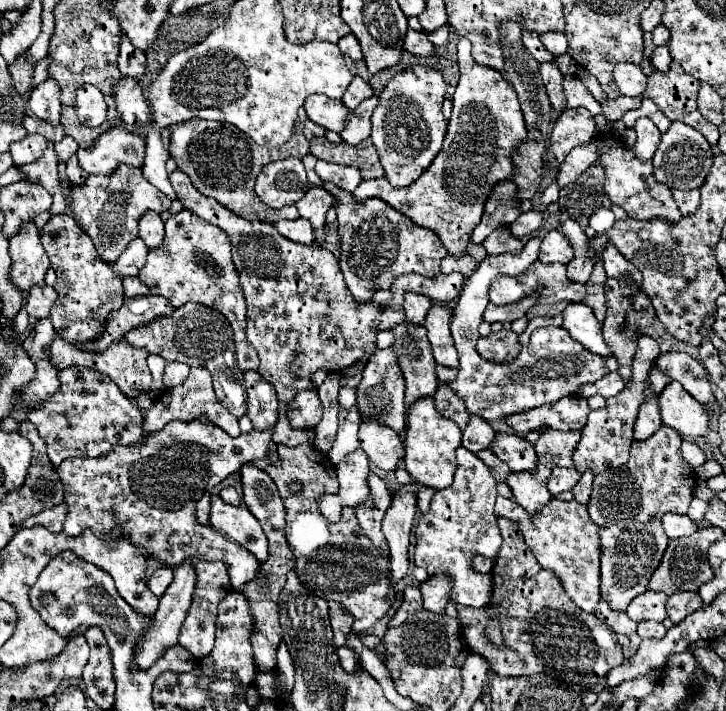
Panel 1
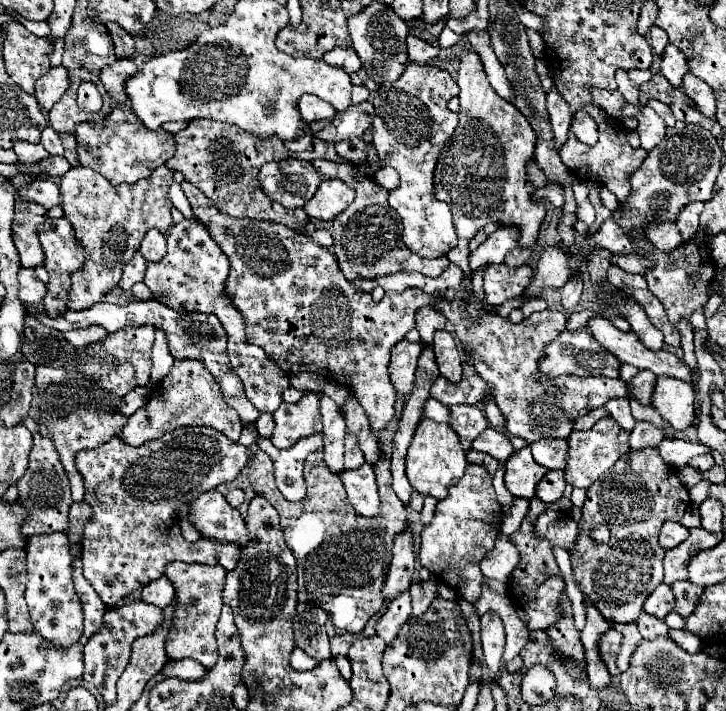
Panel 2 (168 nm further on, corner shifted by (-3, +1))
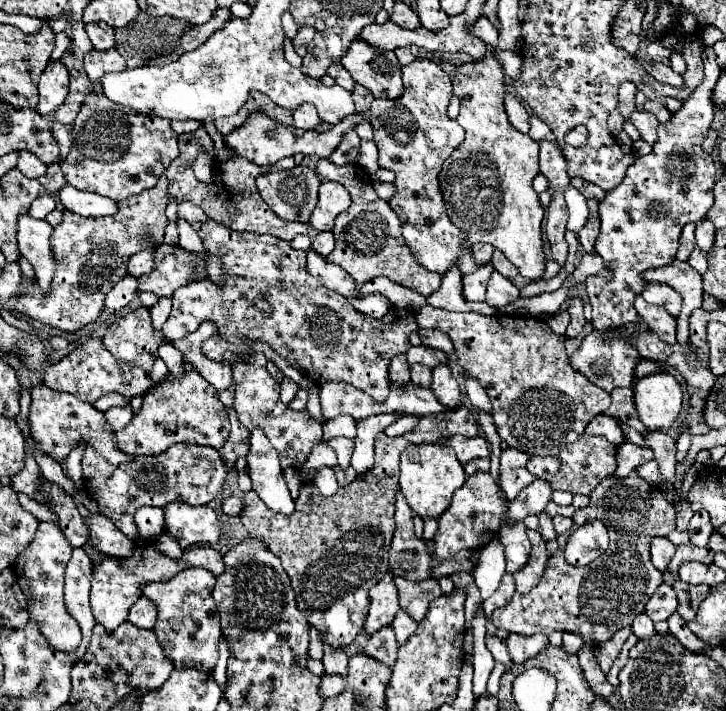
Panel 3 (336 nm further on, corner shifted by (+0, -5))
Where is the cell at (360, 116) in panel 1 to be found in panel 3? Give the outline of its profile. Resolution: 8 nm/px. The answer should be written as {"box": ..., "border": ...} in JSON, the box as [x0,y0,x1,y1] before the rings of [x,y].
{"box":[225,113,365,167],"border":[[[255,113],[251,115],[253,119],[249,119],[243,127],[235,129],[231,135],[225,137],[225,143],[235,149],[241,157],[257,163],[257,165],[263,165],[263,167],[269,167],[269,165],[275,165],[279,159],[283,157],[291,157],[295,153],[303,153],[303,155],[317,155],[317,157],[329,157],[331,151],[341,143],[341,139],[345,137],[345,133],[353,131],[365,117],[361,113],[353,113],[353,115],[347,115],[345,119],[341,119],[337,125],[333,125],[333,129],[325,131],[325,133],[317,133],[317,131],[303,131],[303,129],[297,129],[297,127],[287,127],[287,125],[281,125],[273,119],[269,119],[267,115],[263,113]]]}

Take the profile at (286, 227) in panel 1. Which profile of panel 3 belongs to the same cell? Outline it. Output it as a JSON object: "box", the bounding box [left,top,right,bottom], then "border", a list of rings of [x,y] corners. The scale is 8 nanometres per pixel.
{"box":[313,233,335,257],"border":[[[317,233],[317,237],[313,239],[313,251],[317,251],[319,255],[327,257],[333,249],[335,249],[335,239],[331,233]]]}

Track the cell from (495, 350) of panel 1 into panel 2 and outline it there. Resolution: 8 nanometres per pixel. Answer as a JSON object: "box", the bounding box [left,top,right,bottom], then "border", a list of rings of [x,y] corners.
{"box":[430,299,628,443],"border":[[[436,299],[436,303],[430,307],[440,311],[453,324],[463,351],[472,356],[478,375],[487,383],[496,405],[506,418],[508,433],[522,437],[528,443],[534,443],[540,437],[566,439],[572,433],[576,417],[606,405],[610,399],[628,395],[626,383],[622,379],[576,375],[548,379],[540,373],[544,347],[566,329],[566,315],[560,311],[546,309],[532,313],[522,323],[512,323],[510,319],[492,313],[472,319],[462,299]]]}

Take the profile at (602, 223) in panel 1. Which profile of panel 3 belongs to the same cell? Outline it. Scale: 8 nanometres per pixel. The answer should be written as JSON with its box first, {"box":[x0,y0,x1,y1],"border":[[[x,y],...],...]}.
{"box":[565,185,589,231],"border":[[[569,185],[565,189],[565,201],[567,201],[567,209],[569,209],[569,221],[567,221],[567,229],[569,231],[579,231],[587,219],[589,219],[589,209],[587,209],[587,201],[581,195],[579,189],[575,189],[573,185]]]}

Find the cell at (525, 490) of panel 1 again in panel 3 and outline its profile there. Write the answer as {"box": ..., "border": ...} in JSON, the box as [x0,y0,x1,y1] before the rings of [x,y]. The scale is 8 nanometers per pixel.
{"box":[501,447,535,501],"border":[[[513,447],[501,451],[501,487],[509,501],[513,501],[521,489],[535,481],[535,475],[527,471],[529,455]]]}

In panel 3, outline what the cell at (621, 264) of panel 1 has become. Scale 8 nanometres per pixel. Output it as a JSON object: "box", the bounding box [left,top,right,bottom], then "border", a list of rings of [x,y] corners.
{"box":[635,295,675,345],"border":[[[637,295],[635,299],[635,309],[639,317],[647,323],[649,331],[657,333],[663,343],[671,343],[671,345],[675,343],[675,317],[671,317],[659,305],[649,305],[647,301],[643,301],[641,295]]]}

